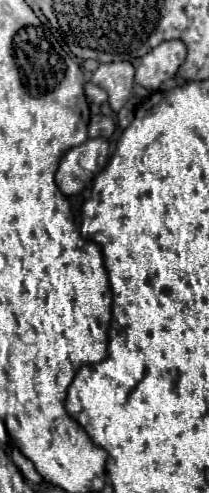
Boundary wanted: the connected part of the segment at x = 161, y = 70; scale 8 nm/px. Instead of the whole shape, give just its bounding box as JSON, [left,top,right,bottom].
[136,41,186,91]

